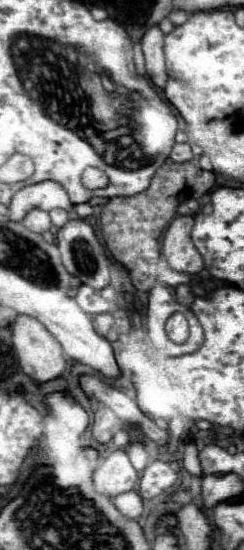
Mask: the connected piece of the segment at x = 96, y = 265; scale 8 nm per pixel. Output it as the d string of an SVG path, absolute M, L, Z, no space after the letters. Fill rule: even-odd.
M68 220L56 234L56 246L62 256L64 268L78 276L82 284L104 288L110 280L110 260L100 246L94 228L88 220Z

